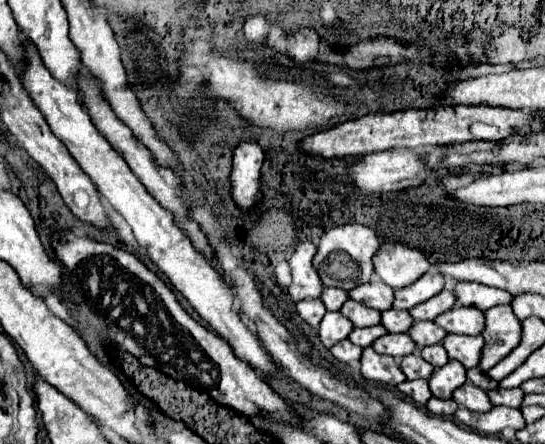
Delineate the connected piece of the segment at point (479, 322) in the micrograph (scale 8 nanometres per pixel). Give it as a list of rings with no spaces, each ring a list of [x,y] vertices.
[[[455,306],[449,312],[435,318],[435,322],[445,328],[449,334],[469,334],[477,336],[483,332],[485,326],[485,314],[477,308],[467,306]]]

